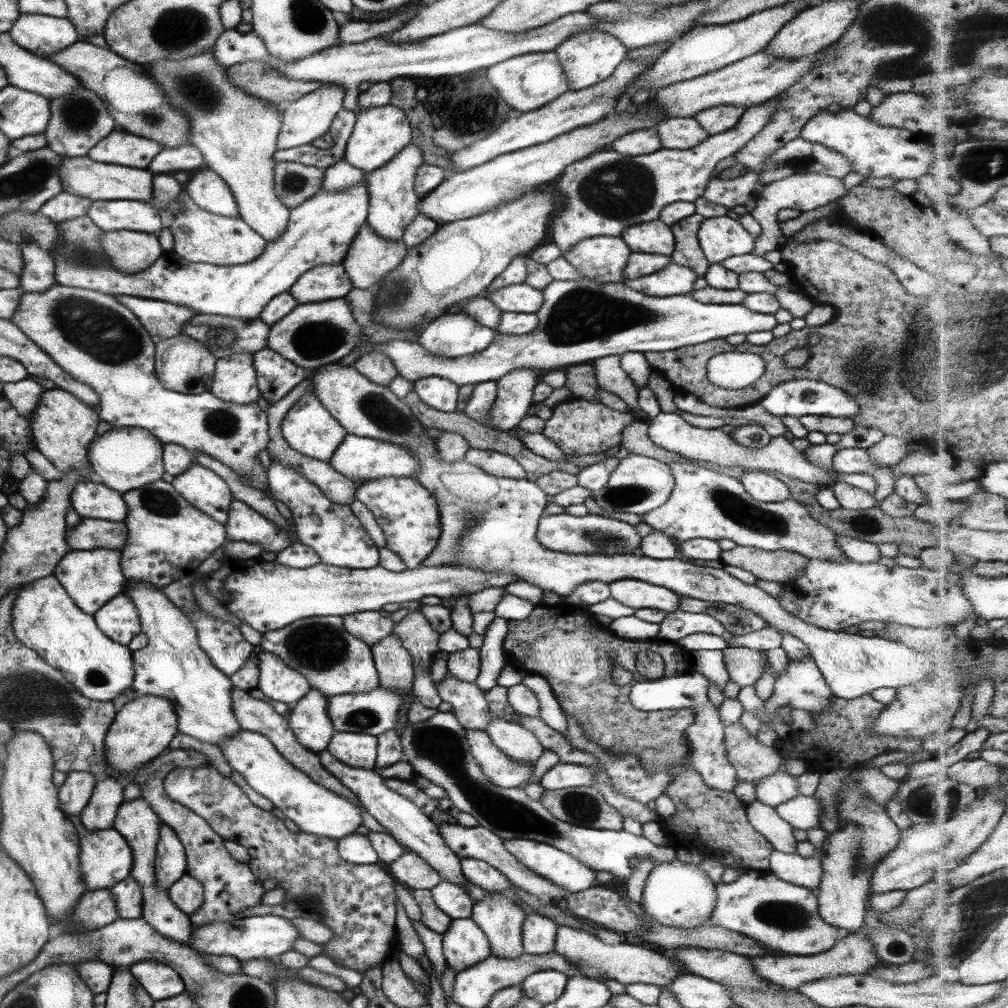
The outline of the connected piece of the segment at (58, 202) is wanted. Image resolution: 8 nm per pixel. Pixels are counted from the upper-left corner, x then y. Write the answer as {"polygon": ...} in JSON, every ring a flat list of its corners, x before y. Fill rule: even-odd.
{"polygon":[[61,190,54,198,49,199,47,204,44,204,40,214,46,215,55,224,60,224,72,218,86,216,92,204,93,201,88,198,81,198]]}

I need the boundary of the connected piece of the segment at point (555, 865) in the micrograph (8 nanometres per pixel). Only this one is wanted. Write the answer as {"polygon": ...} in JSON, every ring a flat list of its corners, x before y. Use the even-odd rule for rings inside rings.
{"polygon":[[517,838,504,839,504,848,506,848,520,864,524,864,528,870,540,874,542,878,549,880,552,884,556,884,556,886,560,886,560,888,564,888,564,890,568,890,570,893,583,891,596,885,605,887,604,884,598,884,598,880,596,880,596,871,594,869,590,869,584,863,576,860,572,854,565,853,563,850,558,850,552,845]]}

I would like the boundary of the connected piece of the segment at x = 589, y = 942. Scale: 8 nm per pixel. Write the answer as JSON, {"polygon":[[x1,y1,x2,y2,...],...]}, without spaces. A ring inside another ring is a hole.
{"polygon":[[566,925,557,926,554,950,566,958,570,965,577,967,582,976,592,978,595,982,608,978,624,985,640,982,662,987,674,977,682,975,677,967,674,967,671,958,662,953,627,942,609,945,600,941,596,935]]}

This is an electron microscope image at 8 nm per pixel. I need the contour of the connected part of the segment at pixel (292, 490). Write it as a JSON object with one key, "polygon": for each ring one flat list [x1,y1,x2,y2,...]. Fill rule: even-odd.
{"polygon":[[274,461,268,467,267,482,274,499,288,506,293,514,297,540,314,549,321,563,341,569,371,569,378,566,378,547,350,506,328,500,320,488,292,469]]}

